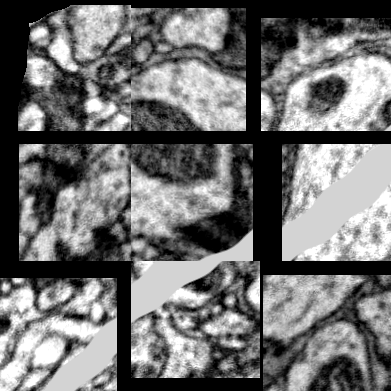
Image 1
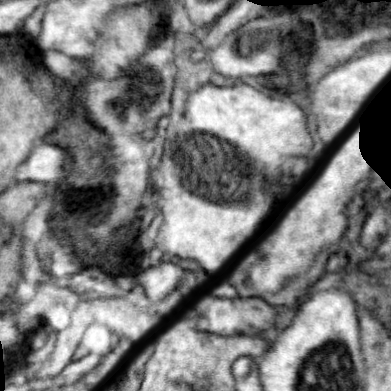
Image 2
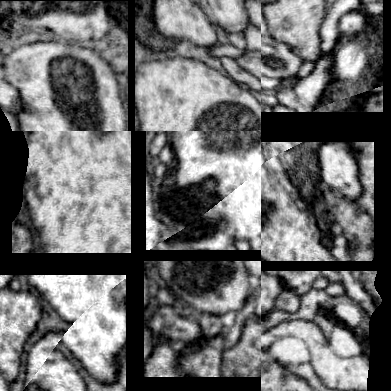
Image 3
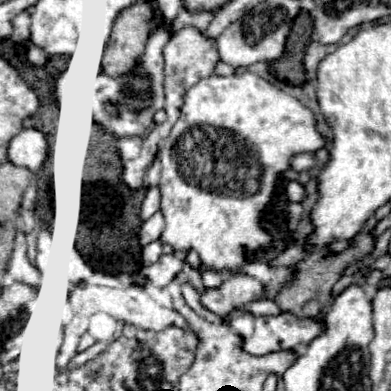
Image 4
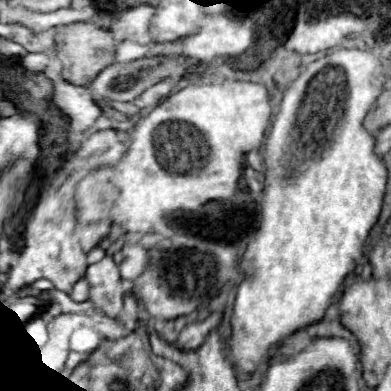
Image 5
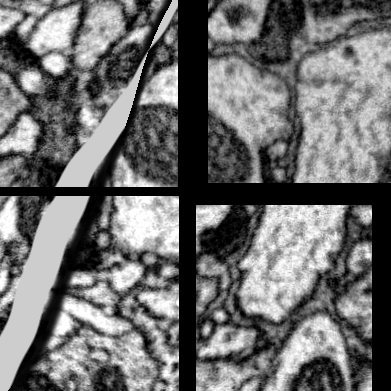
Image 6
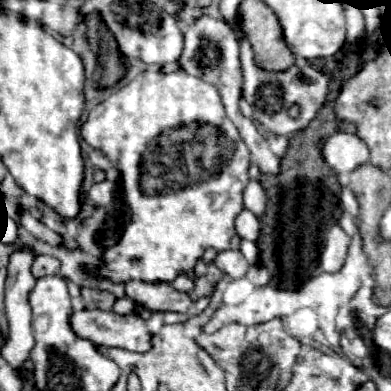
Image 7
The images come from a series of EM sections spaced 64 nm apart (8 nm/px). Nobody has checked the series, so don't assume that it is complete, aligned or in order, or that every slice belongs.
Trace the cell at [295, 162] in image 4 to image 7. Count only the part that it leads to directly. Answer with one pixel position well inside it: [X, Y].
[97, 160]

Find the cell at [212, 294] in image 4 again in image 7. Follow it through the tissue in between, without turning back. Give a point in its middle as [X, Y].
[152, 297]

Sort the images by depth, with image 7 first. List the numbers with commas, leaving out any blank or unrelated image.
7, 4, 2, 6, 1, 3, 5

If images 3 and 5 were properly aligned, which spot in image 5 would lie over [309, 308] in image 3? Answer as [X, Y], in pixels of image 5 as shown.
[61, 303]

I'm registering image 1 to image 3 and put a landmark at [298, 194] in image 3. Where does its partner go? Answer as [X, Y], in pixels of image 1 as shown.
[69, 168]

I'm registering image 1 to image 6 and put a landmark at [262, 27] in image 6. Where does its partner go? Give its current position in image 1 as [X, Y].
[232, 42]

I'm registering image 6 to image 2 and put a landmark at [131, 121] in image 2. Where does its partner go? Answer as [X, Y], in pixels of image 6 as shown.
[101, 104]

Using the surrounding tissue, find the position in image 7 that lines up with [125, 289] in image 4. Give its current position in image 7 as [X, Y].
[278, 286]

